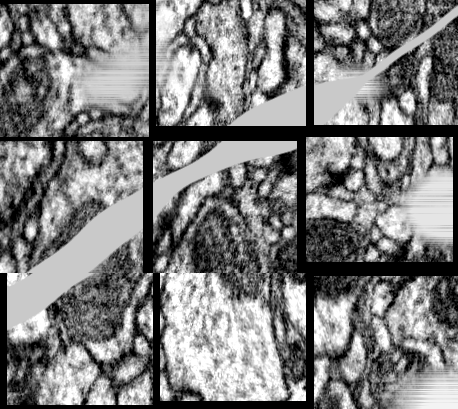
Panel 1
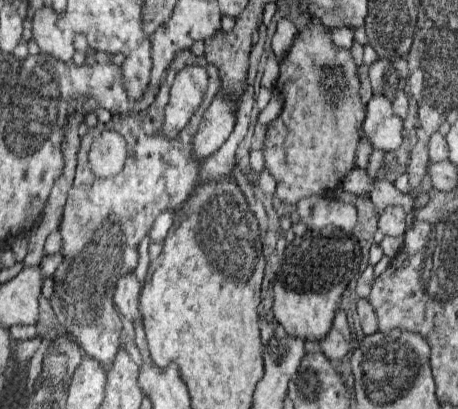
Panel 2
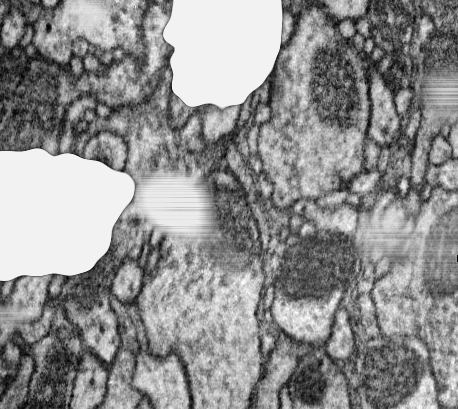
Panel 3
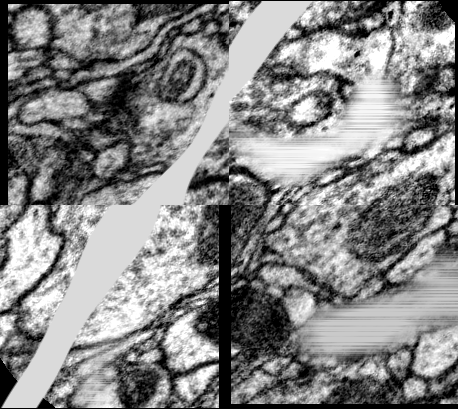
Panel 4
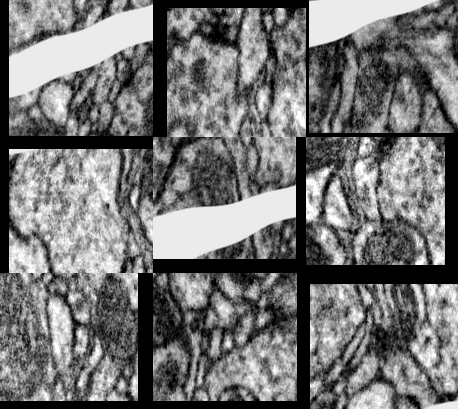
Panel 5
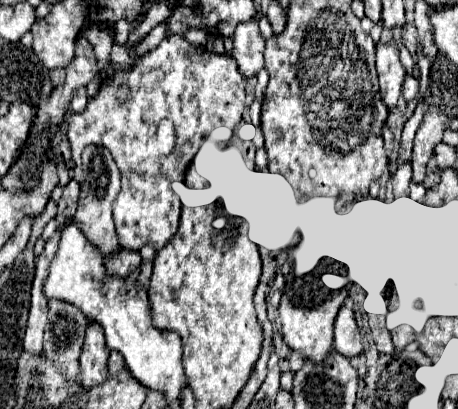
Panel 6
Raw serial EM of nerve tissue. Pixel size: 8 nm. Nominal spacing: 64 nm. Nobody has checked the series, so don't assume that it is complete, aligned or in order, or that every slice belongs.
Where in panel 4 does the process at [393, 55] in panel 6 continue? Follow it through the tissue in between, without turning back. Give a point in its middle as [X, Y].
[426, 253]

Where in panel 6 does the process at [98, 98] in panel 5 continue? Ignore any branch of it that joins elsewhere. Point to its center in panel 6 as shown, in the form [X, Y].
[402, 179]

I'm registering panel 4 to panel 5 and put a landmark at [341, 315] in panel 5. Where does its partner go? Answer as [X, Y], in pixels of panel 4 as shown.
[128, 37]

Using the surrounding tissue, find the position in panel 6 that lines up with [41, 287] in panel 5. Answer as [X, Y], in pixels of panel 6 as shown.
[369, 44]

